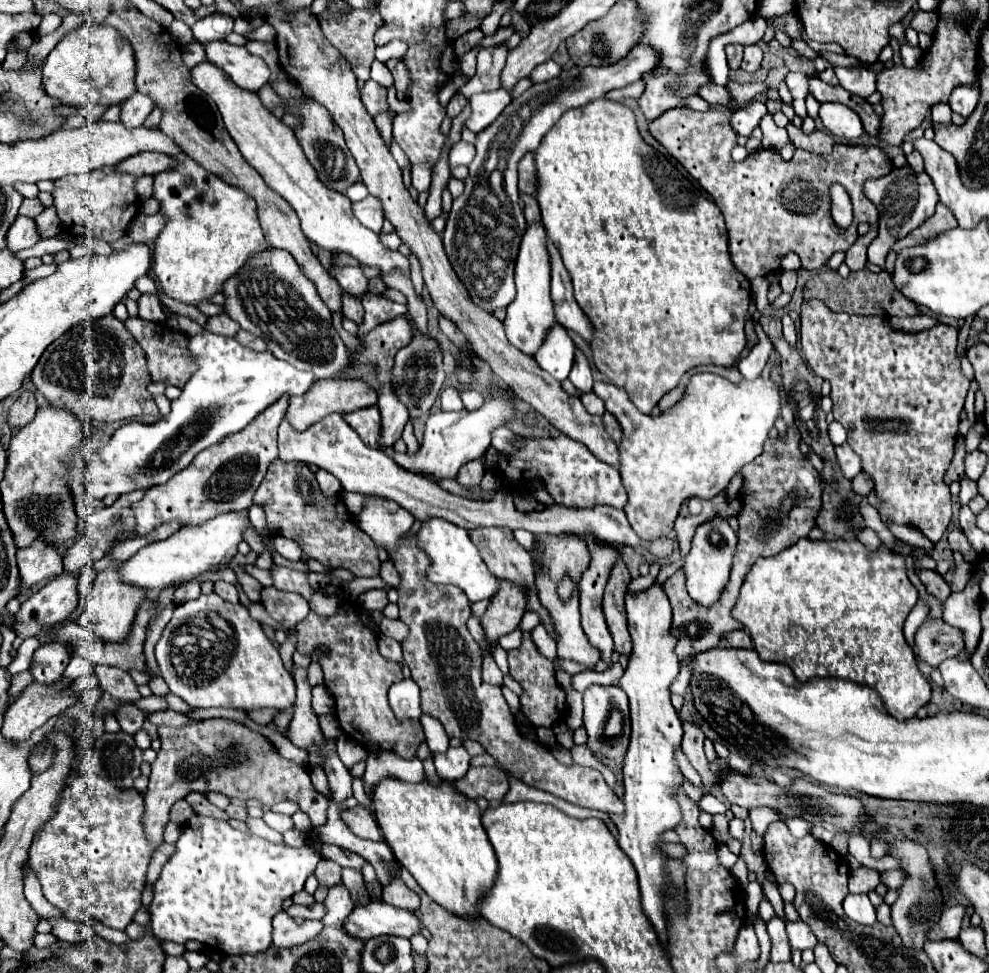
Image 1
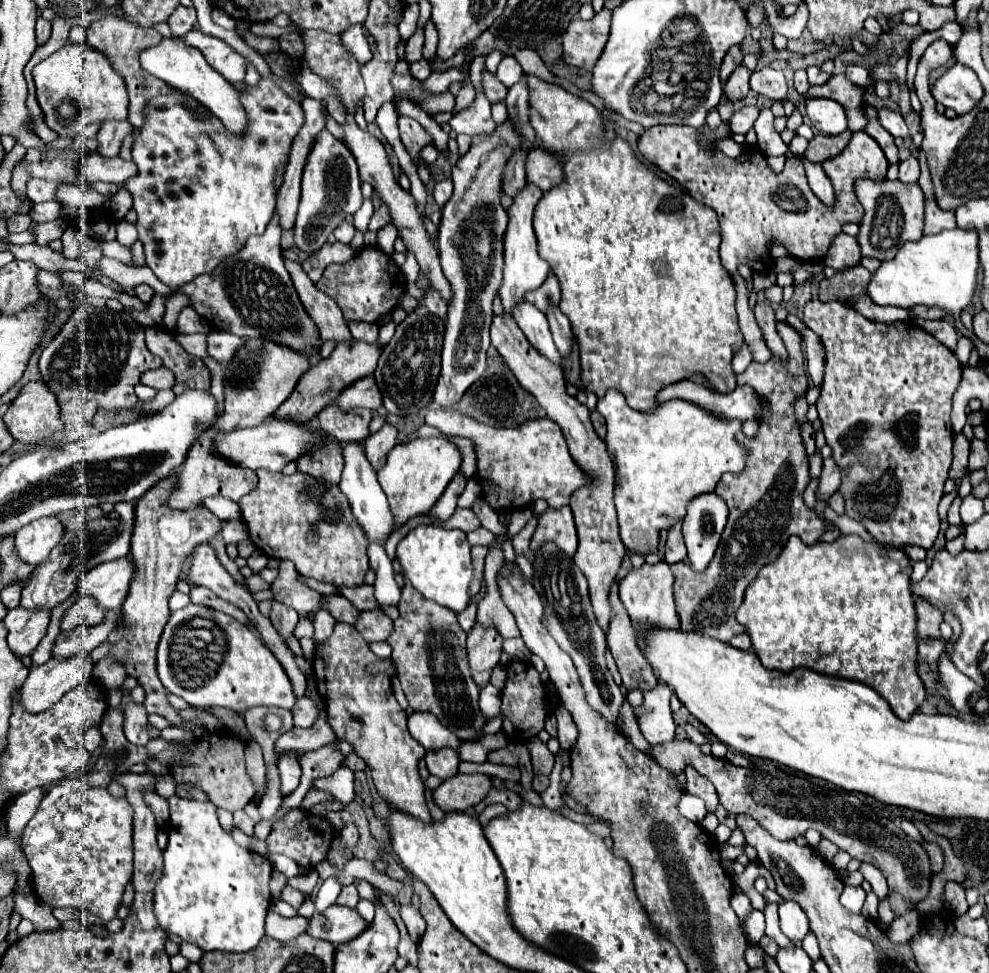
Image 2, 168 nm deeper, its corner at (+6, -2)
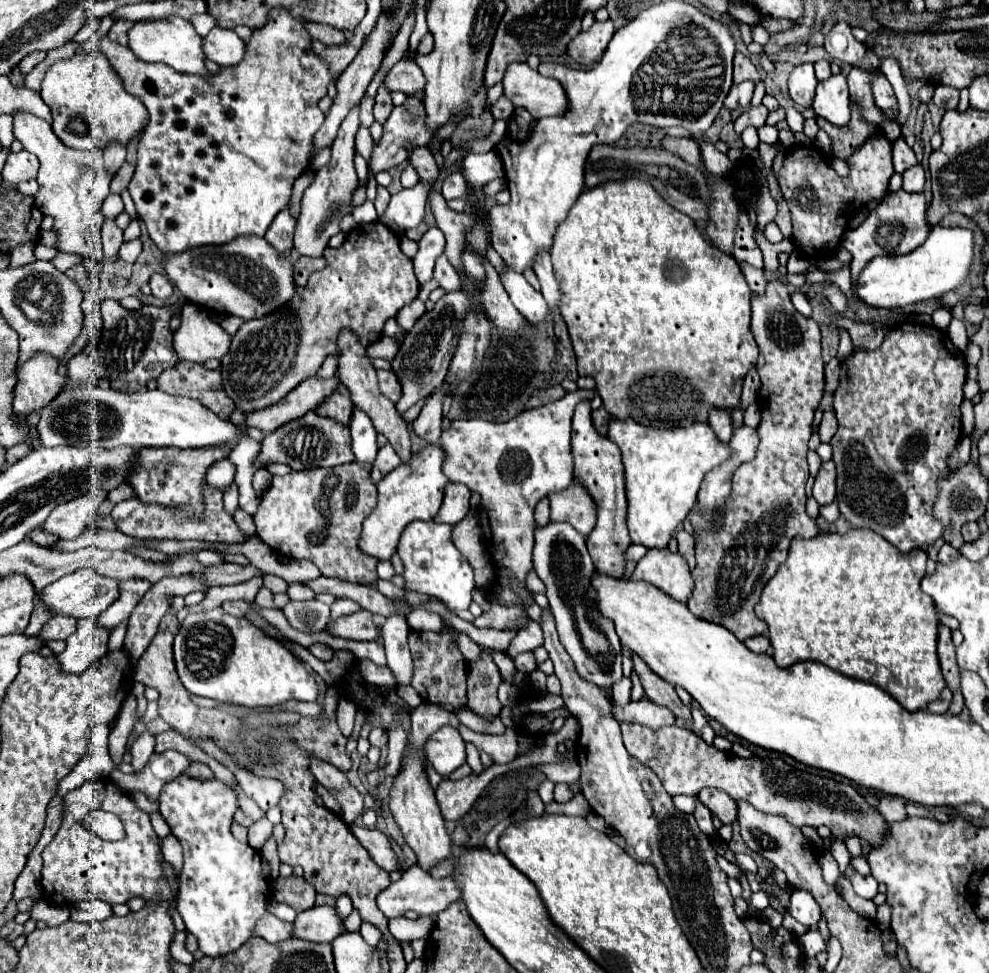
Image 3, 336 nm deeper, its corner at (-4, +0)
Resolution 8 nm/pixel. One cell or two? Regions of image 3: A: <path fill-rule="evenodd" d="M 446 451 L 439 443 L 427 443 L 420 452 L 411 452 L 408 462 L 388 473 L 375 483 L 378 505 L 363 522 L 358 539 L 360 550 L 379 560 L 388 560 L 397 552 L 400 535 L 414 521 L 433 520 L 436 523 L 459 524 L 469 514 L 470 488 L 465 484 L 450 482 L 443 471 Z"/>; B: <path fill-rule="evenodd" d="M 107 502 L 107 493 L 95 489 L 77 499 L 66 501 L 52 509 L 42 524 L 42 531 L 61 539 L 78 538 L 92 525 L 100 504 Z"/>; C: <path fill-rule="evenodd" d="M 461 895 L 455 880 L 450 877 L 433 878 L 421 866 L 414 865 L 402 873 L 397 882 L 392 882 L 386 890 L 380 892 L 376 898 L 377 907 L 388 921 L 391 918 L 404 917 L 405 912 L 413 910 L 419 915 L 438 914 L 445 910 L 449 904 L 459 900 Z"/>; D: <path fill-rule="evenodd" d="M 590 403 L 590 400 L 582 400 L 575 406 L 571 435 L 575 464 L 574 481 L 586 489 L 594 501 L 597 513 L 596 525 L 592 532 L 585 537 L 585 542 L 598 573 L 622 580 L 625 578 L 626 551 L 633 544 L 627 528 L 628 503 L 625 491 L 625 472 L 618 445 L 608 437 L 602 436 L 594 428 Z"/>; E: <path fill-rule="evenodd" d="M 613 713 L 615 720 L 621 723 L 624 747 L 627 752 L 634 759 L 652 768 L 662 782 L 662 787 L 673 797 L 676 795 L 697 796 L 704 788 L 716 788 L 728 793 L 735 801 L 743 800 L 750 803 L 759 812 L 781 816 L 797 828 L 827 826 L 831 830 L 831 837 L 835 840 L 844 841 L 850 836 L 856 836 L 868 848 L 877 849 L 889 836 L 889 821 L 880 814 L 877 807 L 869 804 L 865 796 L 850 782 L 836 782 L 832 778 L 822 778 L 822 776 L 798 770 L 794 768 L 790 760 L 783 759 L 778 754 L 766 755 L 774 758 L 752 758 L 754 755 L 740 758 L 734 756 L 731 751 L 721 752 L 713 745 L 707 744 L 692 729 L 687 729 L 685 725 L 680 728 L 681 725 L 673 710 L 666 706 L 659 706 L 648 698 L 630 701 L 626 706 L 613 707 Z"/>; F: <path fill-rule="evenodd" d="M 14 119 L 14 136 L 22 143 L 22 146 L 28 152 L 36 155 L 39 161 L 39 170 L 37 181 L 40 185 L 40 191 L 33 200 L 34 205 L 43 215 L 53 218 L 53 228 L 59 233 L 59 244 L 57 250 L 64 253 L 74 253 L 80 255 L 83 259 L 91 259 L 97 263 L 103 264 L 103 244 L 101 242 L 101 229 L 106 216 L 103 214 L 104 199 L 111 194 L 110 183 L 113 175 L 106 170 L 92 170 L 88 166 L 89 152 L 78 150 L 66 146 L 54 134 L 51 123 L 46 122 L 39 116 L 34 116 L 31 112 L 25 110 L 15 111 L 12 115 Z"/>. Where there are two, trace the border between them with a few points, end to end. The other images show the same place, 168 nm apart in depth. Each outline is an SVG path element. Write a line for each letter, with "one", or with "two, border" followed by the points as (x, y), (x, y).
A: two, border (449, 481), (444, 488), (439, 508), (432, 518)
B: one
C: one
D: one
E: two, border (621, 723), (640, 723), (654, 729), (665, 725), (678, 724)
F: one

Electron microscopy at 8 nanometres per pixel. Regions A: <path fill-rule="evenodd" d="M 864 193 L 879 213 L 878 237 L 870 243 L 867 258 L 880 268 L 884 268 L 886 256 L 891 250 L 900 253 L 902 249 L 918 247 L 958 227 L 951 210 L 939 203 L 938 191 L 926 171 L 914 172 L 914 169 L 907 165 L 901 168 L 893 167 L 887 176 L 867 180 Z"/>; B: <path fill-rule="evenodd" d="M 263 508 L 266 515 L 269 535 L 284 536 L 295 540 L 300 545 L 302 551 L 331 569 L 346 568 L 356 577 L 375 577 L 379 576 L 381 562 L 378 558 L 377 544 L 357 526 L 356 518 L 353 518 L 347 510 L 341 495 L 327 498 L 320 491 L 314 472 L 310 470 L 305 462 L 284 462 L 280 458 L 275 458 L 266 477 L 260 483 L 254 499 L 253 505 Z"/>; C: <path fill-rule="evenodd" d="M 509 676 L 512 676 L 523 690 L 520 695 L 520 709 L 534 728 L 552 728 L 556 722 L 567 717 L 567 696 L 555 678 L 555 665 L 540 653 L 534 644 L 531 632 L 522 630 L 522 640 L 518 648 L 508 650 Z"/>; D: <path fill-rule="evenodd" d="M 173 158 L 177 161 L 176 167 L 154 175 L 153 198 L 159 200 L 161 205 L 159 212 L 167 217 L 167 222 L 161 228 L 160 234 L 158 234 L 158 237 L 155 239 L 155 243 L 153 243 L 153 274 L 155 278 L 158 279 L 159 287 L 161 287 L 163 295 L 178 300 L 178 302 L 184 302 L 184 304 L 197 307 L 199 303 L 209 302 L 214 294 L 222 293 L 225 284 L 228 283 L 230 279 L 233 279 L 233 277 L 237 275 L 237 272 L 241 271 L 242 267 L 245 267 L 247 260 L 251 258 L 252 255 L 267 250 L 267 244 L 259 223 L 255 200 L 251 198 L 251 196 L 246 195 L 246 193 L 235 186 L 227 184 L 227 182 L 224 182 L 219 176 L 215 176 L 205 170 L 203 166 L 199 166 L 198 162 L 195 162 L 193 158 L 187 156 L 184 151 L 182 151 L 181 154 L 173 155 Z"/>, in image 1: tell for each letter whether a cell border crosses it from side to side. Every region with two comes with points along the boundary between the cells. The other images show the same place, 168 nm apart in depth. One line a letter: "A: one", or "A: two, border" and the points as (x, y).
A: two, border (939, 203), (934, 208), (932, 215), (905, 235), (899, 237), (890, 246), (891, 249)
B: one
C: one
D: one

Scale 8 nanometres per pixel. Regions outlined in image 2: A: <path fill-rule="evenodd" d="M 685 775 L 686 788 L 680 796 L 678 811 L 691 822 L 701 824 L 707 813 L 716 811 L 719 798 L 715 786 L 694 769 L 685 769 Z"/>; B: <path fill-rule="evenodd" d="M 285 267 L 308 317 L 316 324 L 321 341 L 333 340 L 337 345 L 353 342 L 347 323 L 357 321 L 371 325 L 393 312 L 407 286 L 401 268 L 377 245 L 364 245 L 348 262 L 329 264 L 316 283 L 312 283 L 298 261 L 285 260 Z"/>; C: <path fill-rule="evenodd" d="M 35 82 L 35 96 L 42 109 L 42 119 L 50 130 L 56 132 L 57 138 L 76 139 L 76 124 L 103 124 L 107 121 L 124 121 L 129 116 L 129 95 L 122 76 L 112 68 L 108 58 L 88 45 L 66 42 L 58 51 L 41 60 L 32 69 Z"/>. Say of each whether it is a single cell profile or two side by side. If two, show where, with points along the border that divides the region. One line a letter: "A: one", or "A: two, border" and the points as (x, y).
A: two, border (684, 790), (697, 796), (703, 802), (707, 812)
B: two, border (314, 283), (315, 287), (323, 291), (338, 306), (343, 318), (347, 322)
C: one

